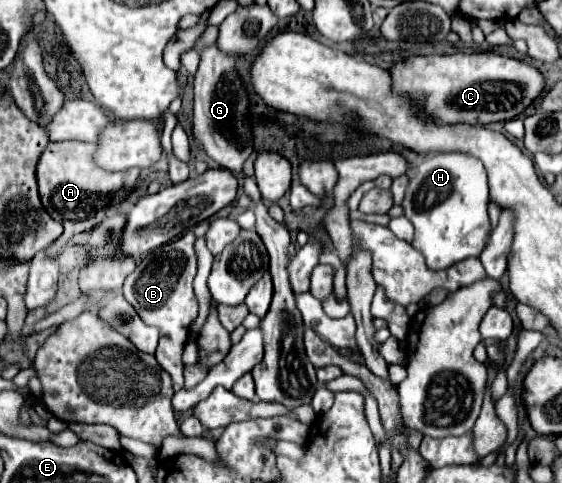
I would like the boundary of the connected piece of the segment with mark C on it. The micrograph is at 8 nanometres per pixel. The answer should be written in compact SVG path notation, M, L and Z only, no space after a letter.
M499 53L407 57L405 61L395 63L389 73L393 91L419 99L425 113L431 115L437 125L487 125L495 121L509 121L521 115L523 109L543 91L543 75L535 67Z

